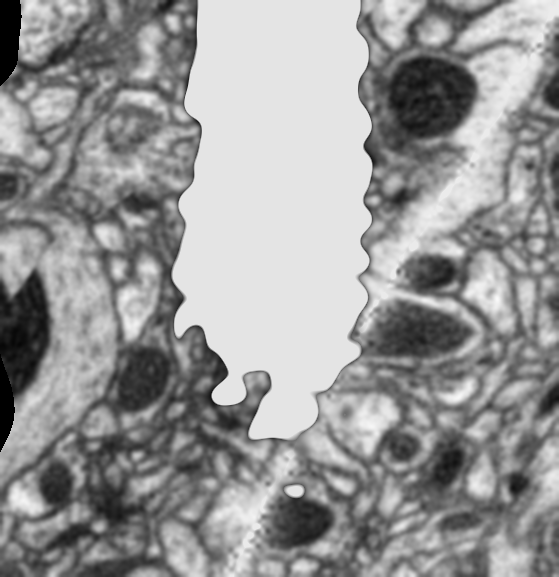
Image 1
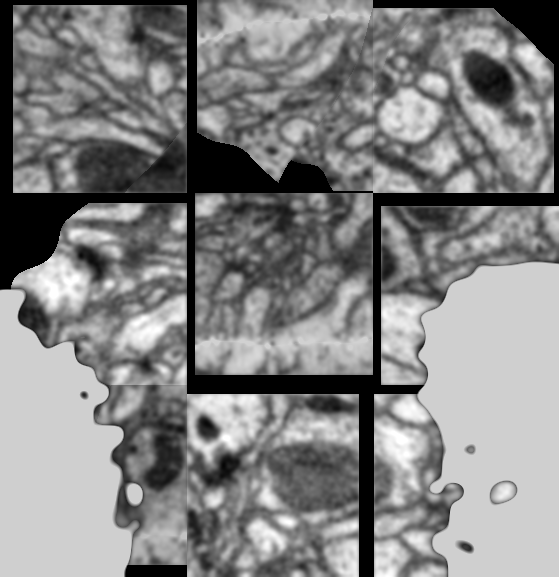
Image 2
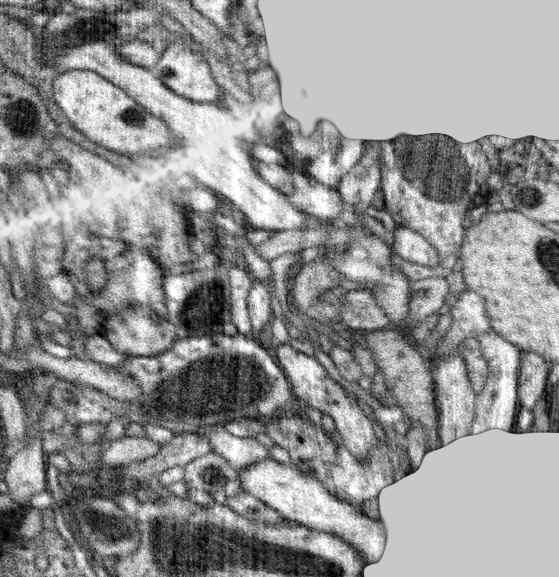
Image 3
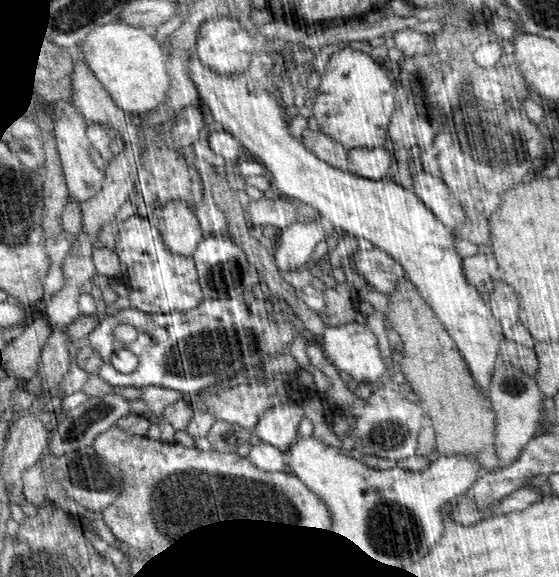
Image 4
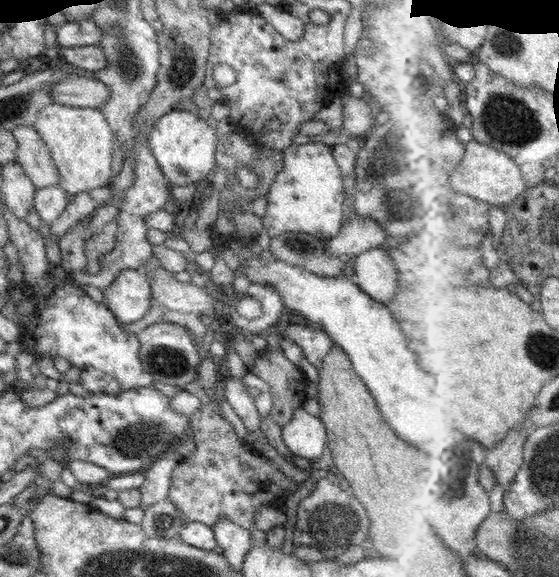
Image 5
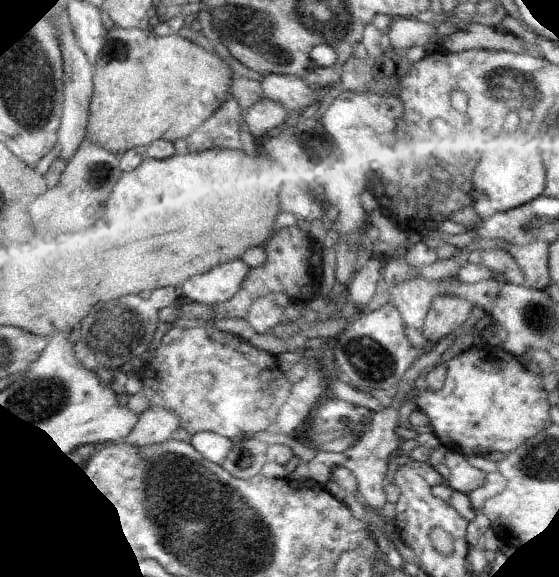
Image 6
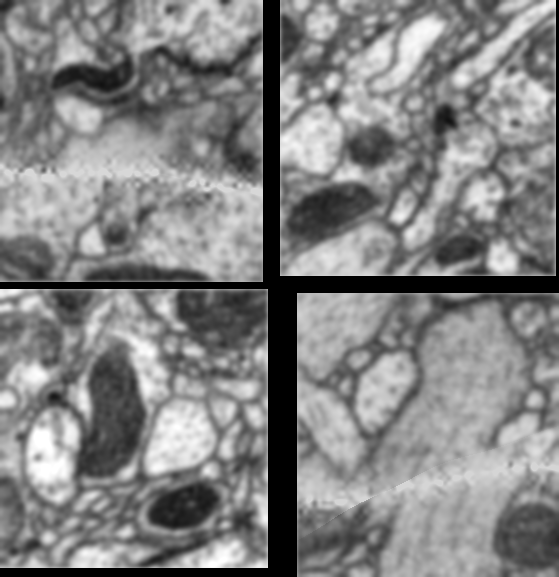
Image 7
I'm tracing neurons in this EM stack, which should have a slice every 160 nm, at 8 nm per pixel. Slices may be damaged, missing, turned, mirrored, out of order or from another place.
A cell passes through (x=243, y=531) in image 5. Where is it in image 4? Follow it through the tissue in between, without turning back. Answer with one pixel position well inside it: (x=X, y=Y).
(x=279, y=428)

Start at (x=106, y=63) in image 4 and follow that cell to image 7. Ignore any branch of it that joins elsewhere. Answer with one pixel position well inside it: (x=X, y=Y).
(x=185, y=437)

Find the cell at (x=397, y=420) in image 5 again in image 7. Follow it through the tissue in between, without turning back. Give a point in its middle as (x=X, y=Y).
(x=377, y=390)

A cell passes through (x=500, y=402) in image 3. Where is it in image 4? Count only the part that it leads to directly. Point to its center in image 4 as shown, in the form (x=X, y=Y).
(x=381, y=521)

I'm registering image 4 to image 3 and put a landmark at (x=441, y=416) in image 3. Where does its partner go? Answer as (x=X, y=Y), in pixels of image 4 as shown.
(x=463, y=394)

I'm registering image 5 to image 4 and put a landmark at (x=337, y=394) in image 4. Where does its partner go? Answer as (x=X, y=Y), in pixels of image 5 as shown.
(x=280, y=482)

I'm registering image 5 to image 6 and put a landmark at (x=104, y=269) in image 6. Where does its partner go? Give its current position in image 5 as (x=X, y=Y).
(x=396, y=501)

